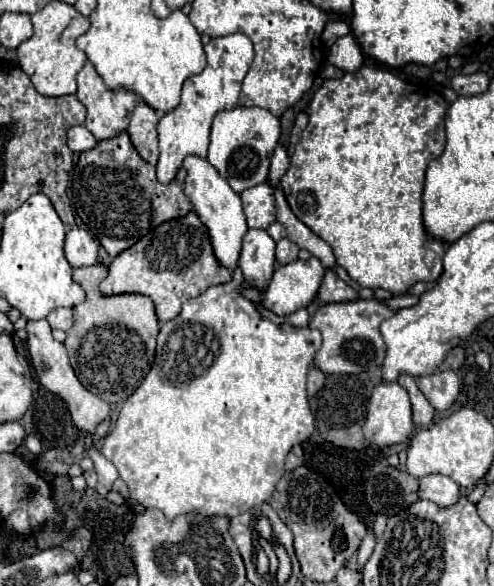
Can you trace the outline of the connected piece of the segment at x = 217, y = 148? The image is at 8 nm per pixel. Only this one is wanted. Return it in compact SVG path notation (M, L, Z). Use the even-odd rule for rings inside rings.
M233 108L215 116L211 126L211 144L207 160L229 182L229 186L241 194L247 188L267 182L269 162L279 142L279 120L265 108Z

